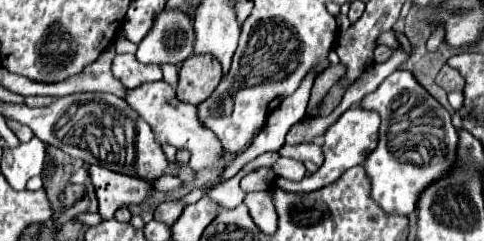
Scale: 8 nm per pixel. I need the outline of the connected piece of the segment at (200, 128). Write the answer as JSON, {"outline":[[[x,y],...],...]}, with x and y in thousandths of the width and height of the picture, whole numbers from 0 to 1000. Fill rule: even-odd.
{"outline":[[[324,332],[312,349],[295,349],[287,365],[258,373],[258,423],[312,523],[312,539],[333,606],[353,598],[362,614],[390,622],[390,639],[395,639],[390,689],[399,705],[419,705],[419,697],[465,705],[486,664],[490,639],[469,631],[469,647],[461,647],[461,614],[452,614],[452,573],[432,531],[419,523],[419,506],[407,481],[407,440],[370,423],[362,398],[362,373],[341,332]]]}

